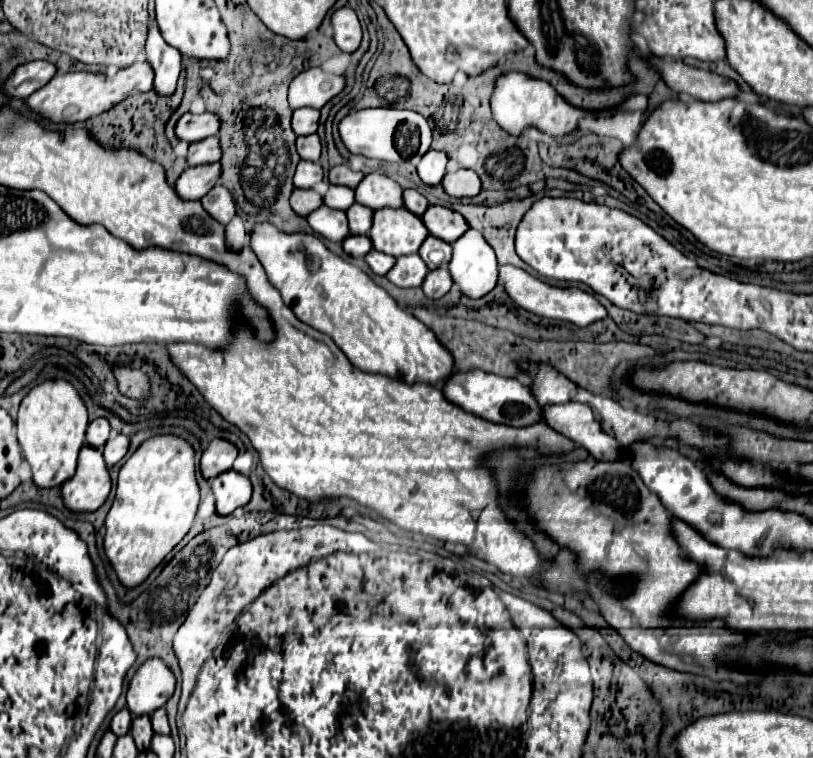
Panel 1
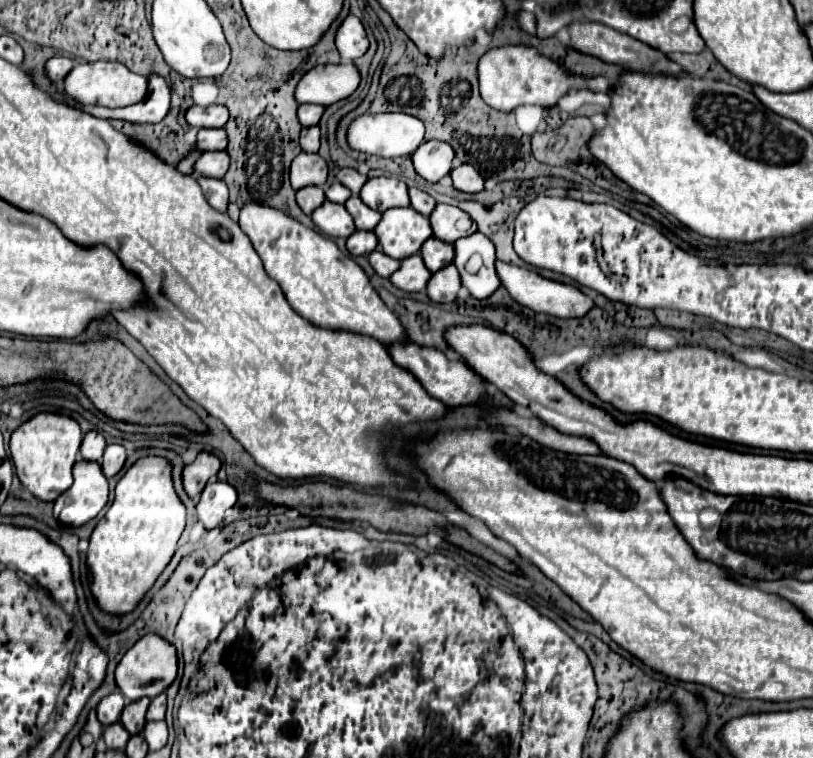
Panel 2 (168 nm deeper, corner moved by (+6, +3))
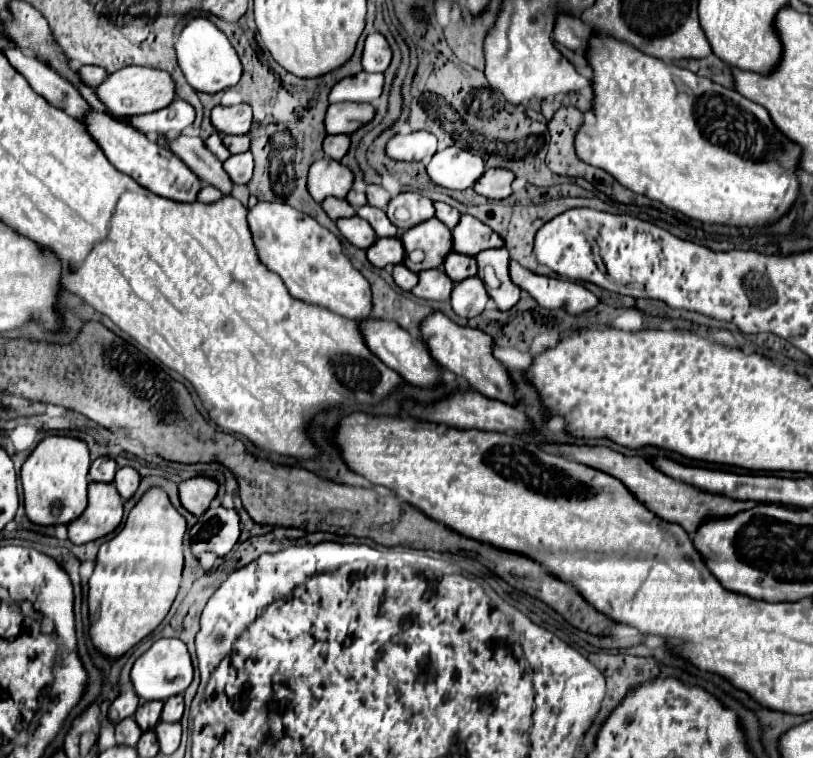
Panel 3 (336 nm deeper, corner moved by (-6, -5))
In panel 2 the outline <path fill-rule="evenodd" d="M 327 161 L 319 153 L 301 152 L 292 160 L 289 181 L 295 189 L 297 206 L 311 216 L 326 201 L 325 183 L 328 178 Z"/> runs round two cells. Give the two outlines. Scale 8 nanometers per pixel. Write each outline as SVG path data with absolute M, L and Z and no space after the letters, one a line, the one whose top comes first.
M301 152L292 160L289 169L291 187L295 191L309 186L325 187L328 169L327 161L319 153Z
M309 186L303 187L295 191L295 199L297 206L300 207L304 214L311 216L316 208L326 201L325 187L323 186Z

